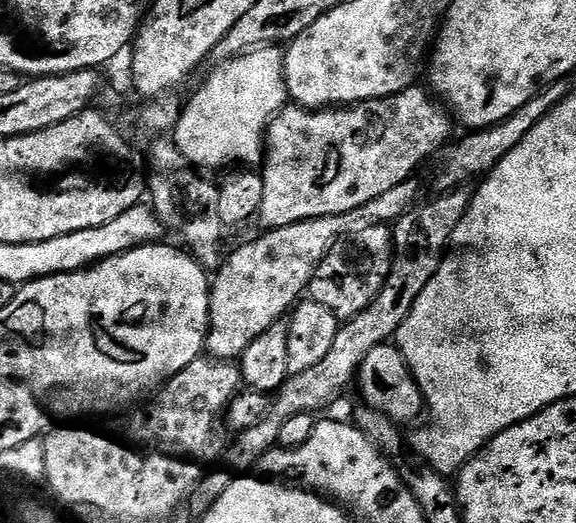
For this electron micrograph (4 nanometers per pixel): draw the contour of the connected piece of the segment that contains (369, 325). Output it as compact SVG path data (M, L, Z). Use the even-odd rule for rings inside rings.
M459 188L437 196L439 198L431 202L419 201L400 221L393 223L394 259L390 261L386 286L376 296L376 300L372 300L364 312L345 319L339 325L336 340L332 340L332 348L328 348L324 360L312 364L312 368L304 368L304 372L289 375L273 395L270 413L235 437L238 439L229 448L226 458L238 472L253 469L267 451L278 446L280 428L284 428L286 418L301 414L317 415L318 410L328 409L349 388L350 381L355 381L364 356L372 348L387 345L397 335L408 312L412 312L420 292L424 292L424 288L428 288L428 280L436 276L446 251L450 249L452 232L456 232L456 224L460 224L460 220L464 220L464 212L468 212L472 194L469 189Z

